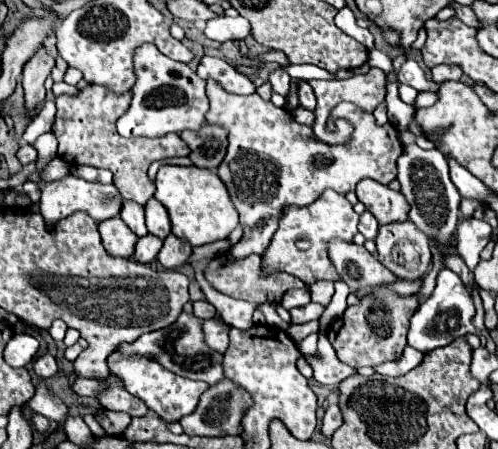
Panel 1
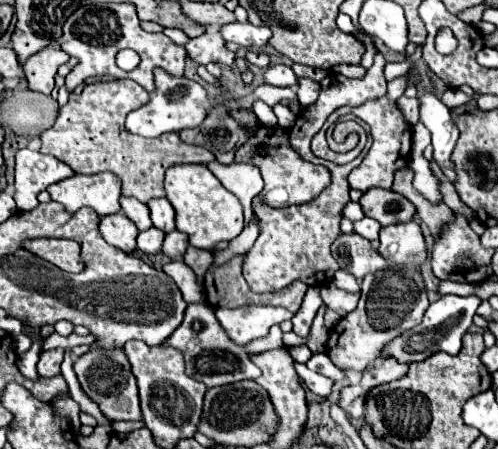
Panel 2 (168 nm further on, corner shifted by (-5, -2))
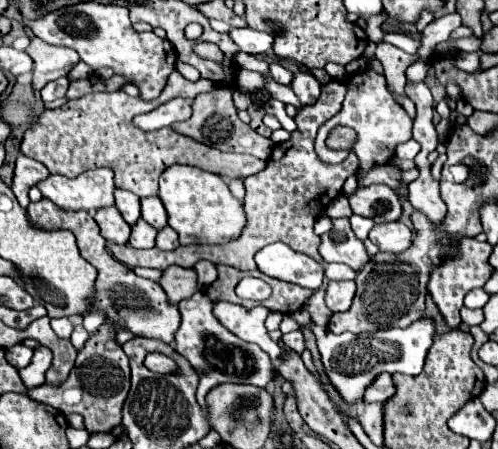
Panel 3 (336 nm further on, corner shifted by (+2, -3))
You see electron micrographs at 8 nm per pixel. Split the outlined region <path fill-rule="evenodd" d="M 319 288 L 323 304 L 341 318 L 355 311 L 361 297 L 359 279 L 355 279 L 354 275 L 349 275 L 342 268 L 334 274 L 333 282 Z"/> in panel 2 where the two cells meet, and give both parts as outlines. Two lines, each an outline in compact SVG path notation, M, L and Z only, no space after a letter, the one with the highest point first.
M342 268L334 274L333 285L343 289L347 293L359 293L361 292L361 284L359 279L355 279L354 275L349 275L347 271Z
M333 282L324 284L319 288L319 294L323 304L326 304L327 308L335 311L341 318L346 317L348 313L355 311L361 297L361 292L347 293L346 291L343 291L343 289L333 285Z

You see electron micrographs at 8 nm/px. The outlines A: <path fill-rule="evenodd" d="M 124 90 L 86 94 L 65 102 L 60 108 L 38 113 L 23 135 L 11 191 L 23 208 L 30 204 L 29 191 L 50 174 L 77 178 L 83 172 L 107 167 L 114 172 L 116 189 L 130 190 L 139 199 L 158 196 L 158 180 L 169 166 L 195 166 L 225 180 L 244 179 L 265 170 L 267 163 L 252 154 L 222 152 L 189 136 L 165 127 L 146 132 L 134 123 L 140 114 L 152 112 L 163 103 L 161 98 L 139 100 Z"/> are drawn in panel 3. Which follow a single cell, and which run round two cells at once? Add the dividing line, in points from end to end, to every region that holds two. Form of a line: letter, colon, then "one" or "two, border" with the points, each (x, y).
A: two, border (20, 153), (40, 161), (49, 172)

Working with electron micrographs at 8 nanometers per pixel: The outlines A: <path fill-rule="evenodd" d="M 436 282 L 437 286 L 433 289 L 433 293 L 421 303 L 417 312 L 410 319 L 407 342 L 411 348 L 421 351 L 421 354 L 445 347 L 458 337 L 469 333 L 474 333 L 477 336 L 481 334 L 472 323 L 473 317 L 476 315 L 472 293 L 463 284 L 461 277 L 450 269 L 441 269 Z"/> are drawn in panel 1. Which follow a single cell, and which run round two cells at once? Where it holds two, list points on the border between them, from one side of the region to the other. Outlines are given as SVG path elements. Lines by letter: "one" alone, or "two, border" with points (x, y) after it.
A: one

